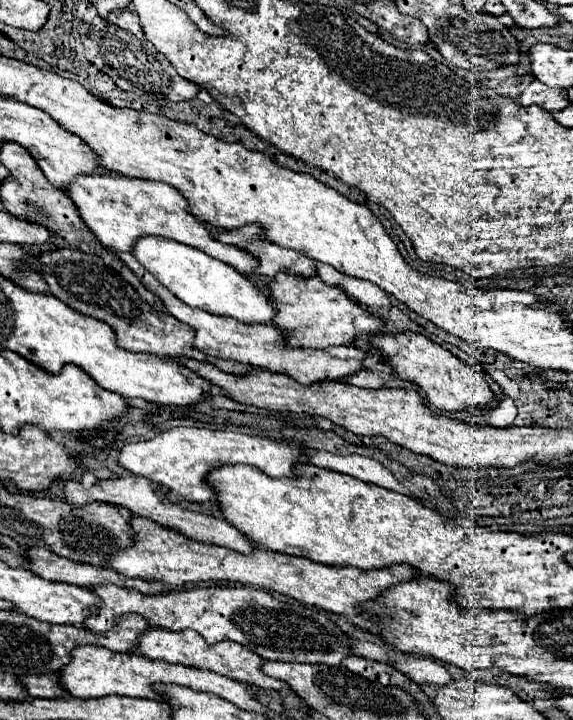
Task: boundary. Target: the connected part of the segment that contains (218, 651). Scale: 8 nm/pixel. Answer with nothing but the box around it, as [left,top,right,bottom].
[138,627,290,691]

